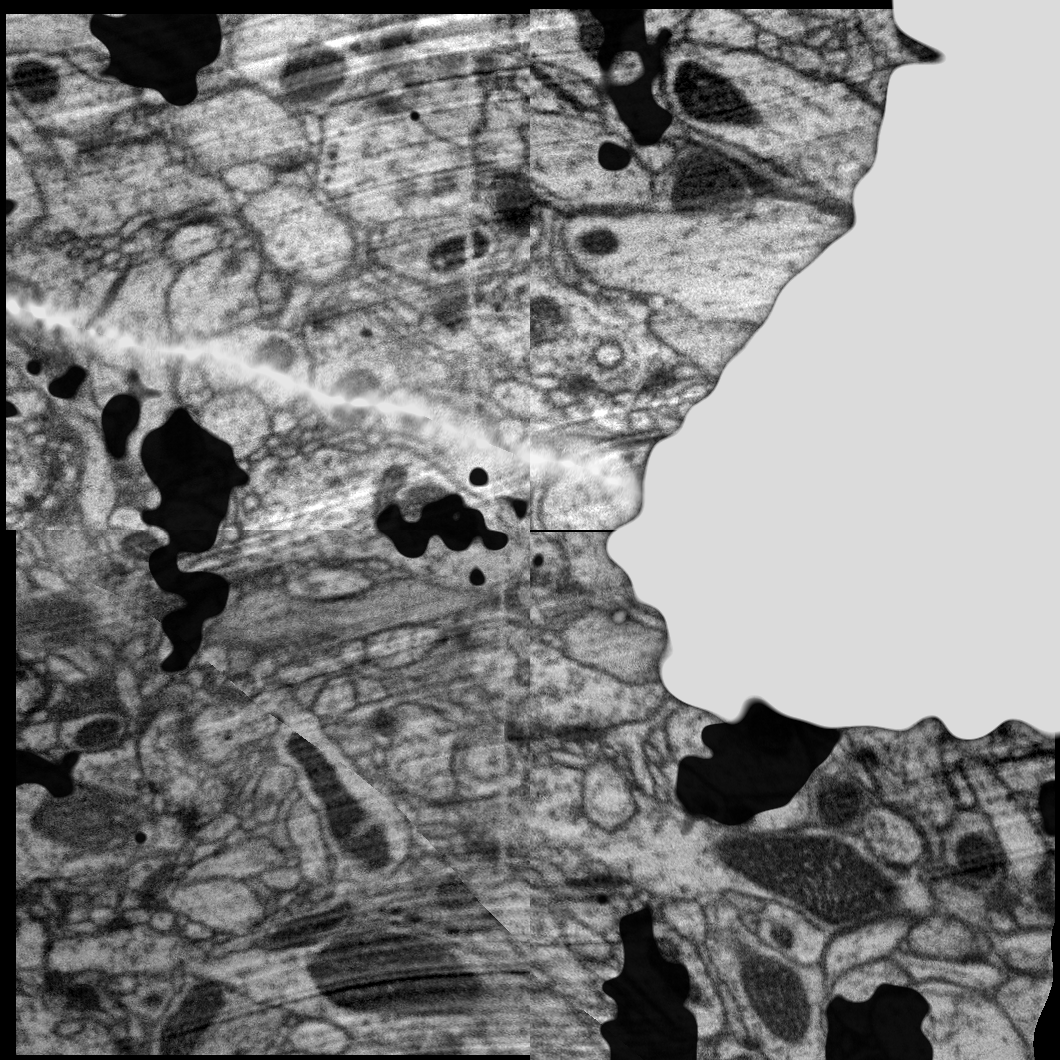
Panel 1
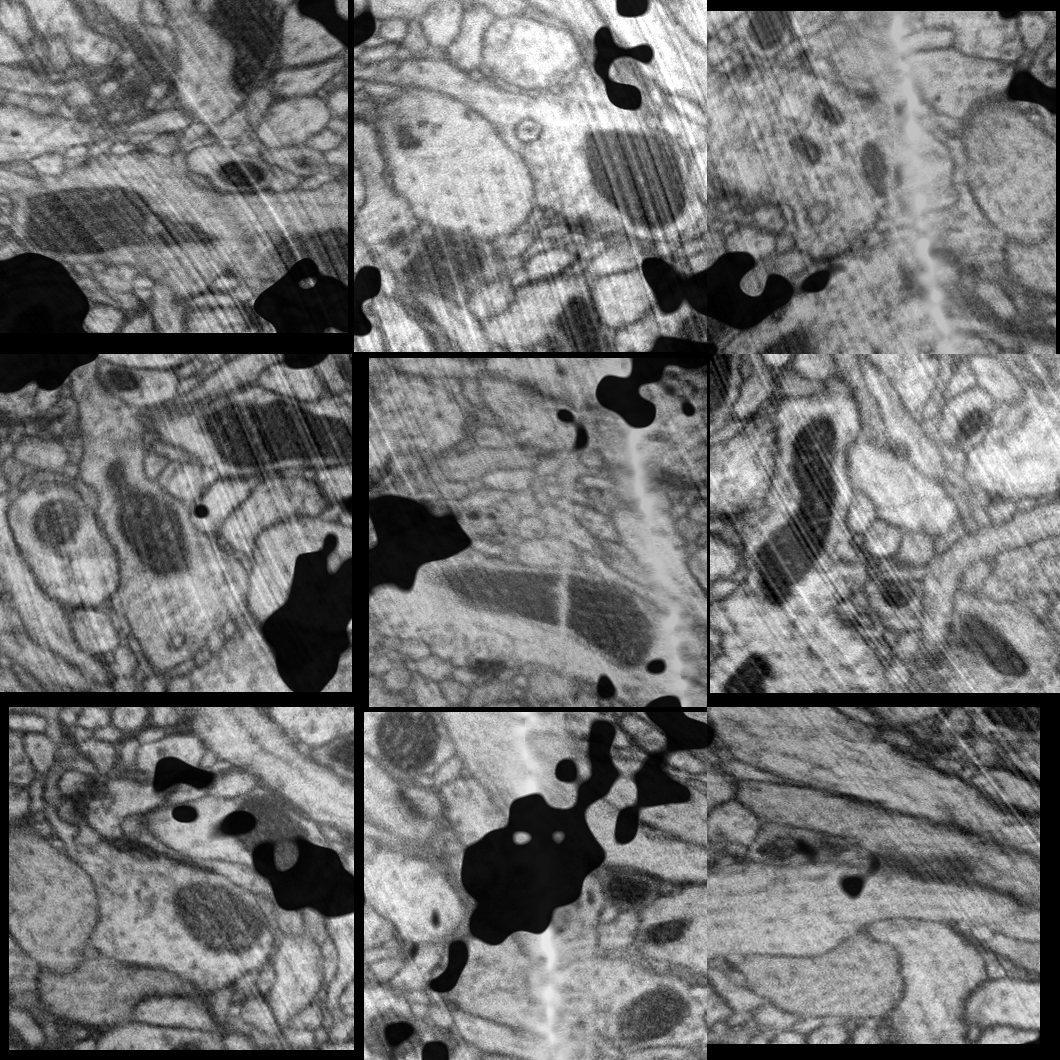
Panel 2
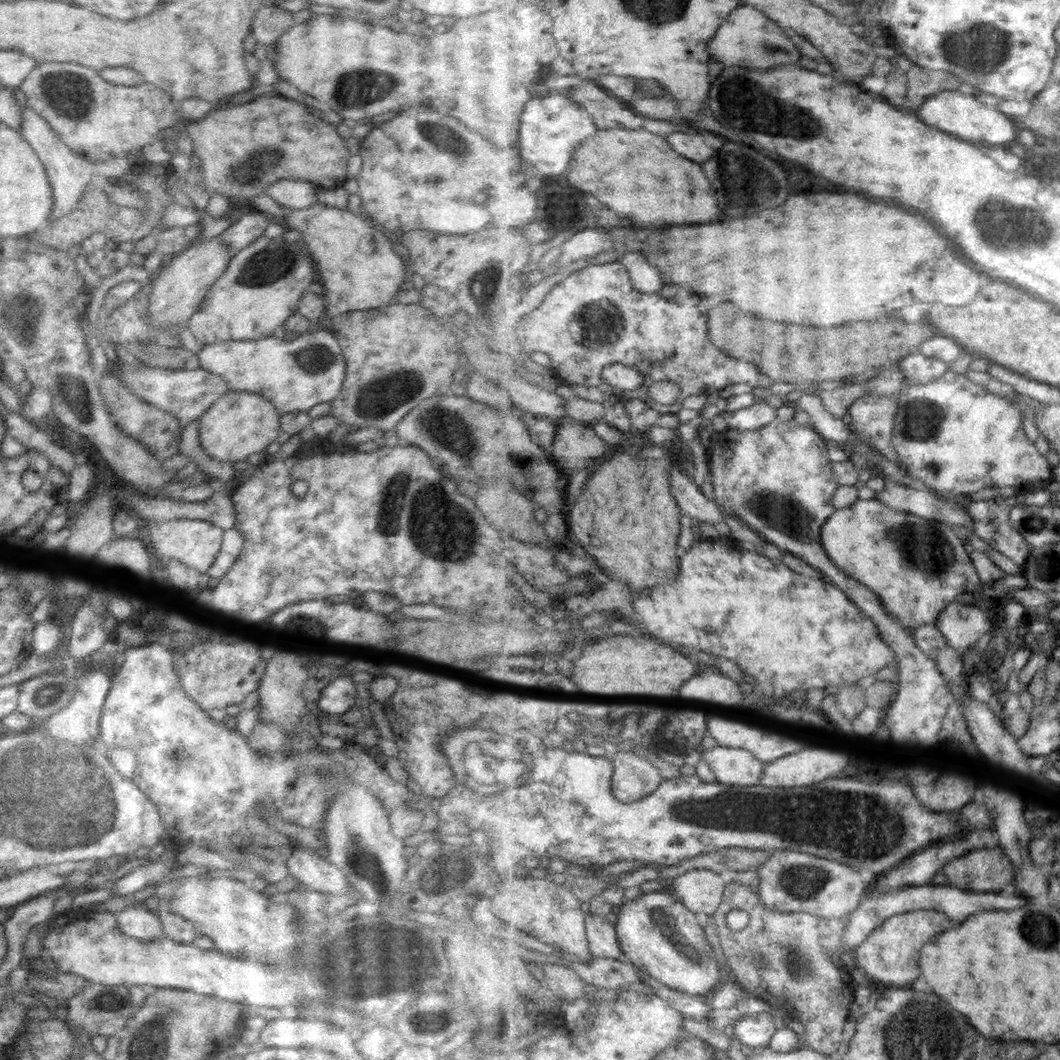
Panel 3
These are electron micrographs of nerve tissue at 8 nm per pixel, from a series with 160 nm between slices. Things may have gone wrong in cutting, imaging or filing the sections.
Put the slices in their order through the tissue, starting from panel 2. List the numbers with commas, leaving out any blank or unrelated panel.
2, 1, 3

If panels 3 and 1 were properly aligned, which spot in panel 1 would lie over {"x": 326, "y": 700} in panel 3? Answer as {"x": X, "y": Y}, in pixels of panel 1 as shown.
{"x": 322, "y": 703}

